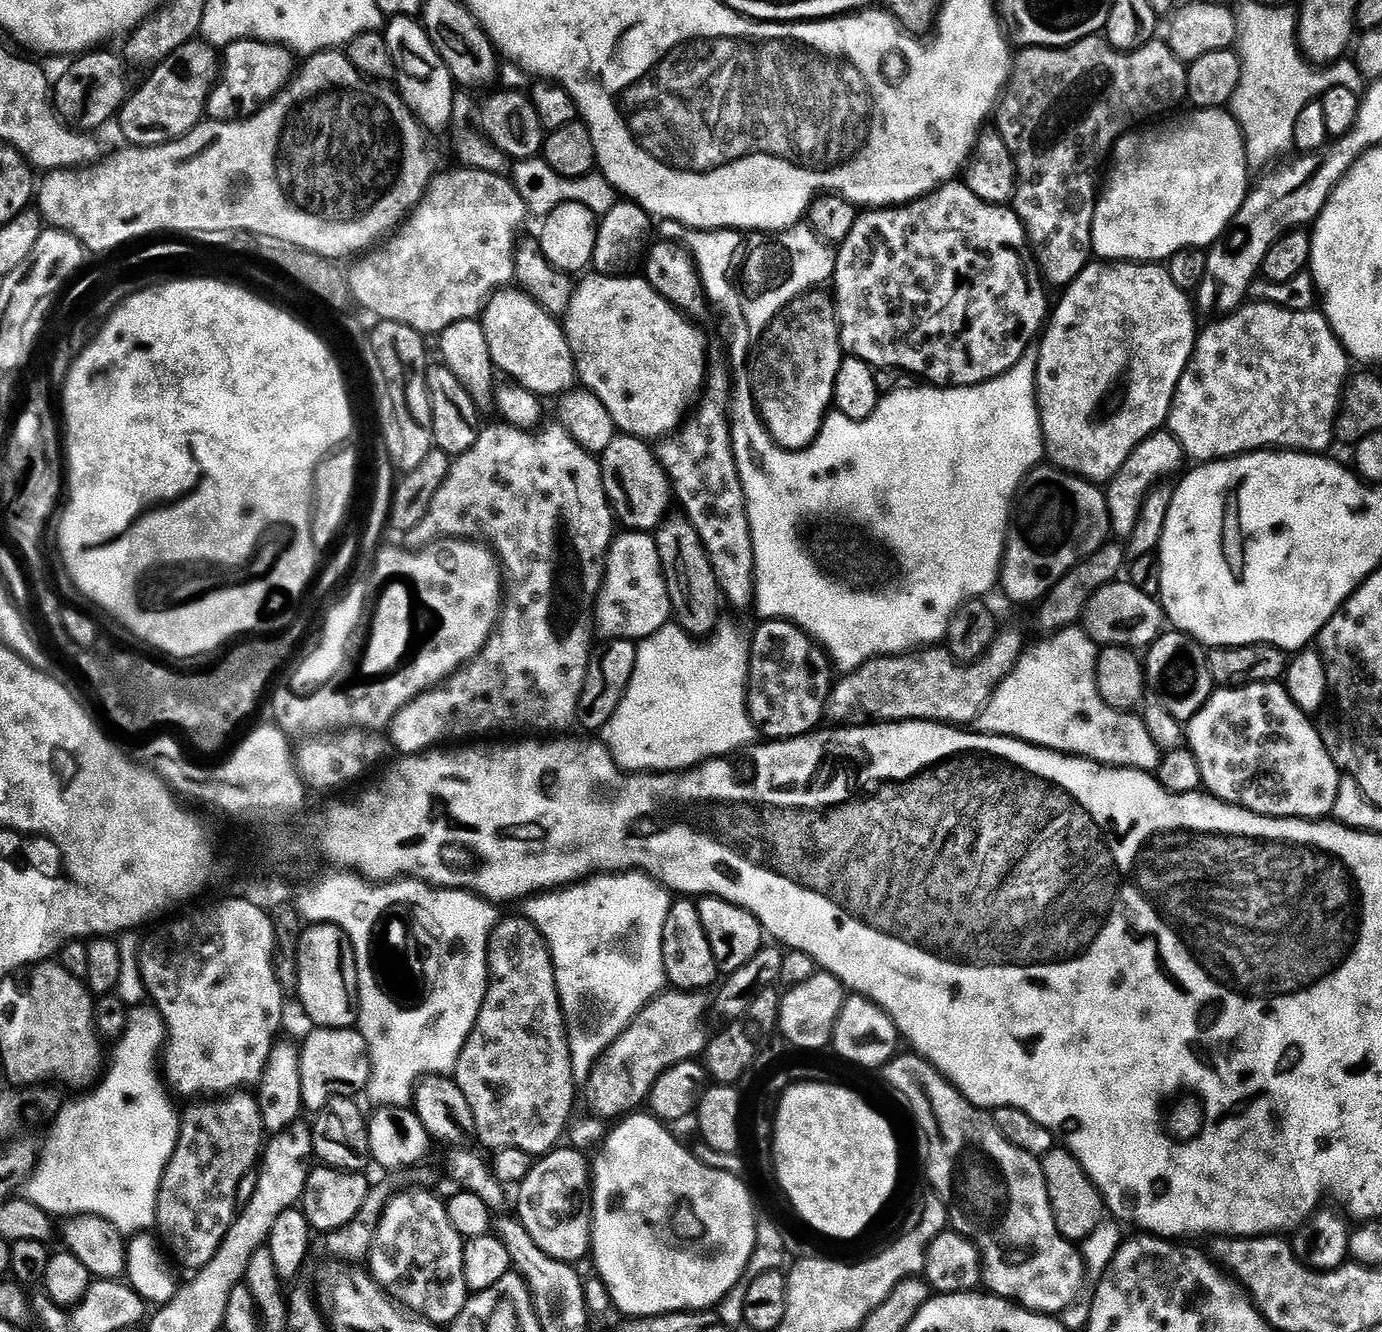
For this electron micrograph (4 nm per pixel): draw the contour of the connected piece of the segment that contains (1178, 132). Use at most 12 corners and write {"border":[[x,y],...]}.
{"border":[[1231,111],[1115,145],[1092,250],[1171,260],[1220,240]]}

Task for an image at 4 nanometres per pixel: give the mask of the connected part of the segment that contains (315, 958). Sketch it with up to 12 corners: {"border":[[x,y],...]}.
{"border":[[305,927],[296,988],[318,1028],[357,1023],[342,932]]}

